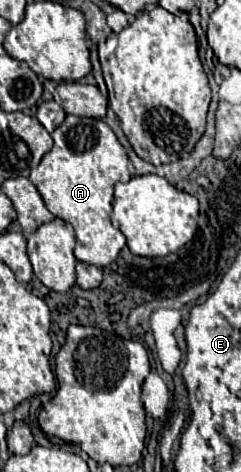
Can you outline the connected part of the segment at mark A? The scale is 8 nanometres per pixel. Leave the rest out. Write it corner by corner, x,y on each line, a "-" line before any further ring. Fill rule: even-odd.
66,115
64,123
54,129
52,139
54,147
30,173
30,181
36,185
48,211
74,227
76,259
88,261
96,267
106,267
126,245
122,231
114,229
111,223
114,183
126,183
132,179
128,171
130,161
126,149
102,119
78,115

